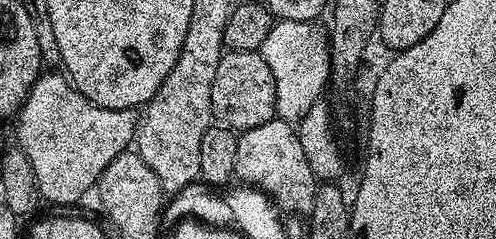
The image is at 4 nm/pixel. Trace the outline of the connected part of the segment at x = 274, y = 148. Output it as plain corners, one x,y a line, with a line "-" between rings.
279,117
271,118
258,128
243,131
238,137
238,153
234,159
235,177
245,186
254,186
267,194
288,216
306,216
312,211
318,179
302,150
297,127

